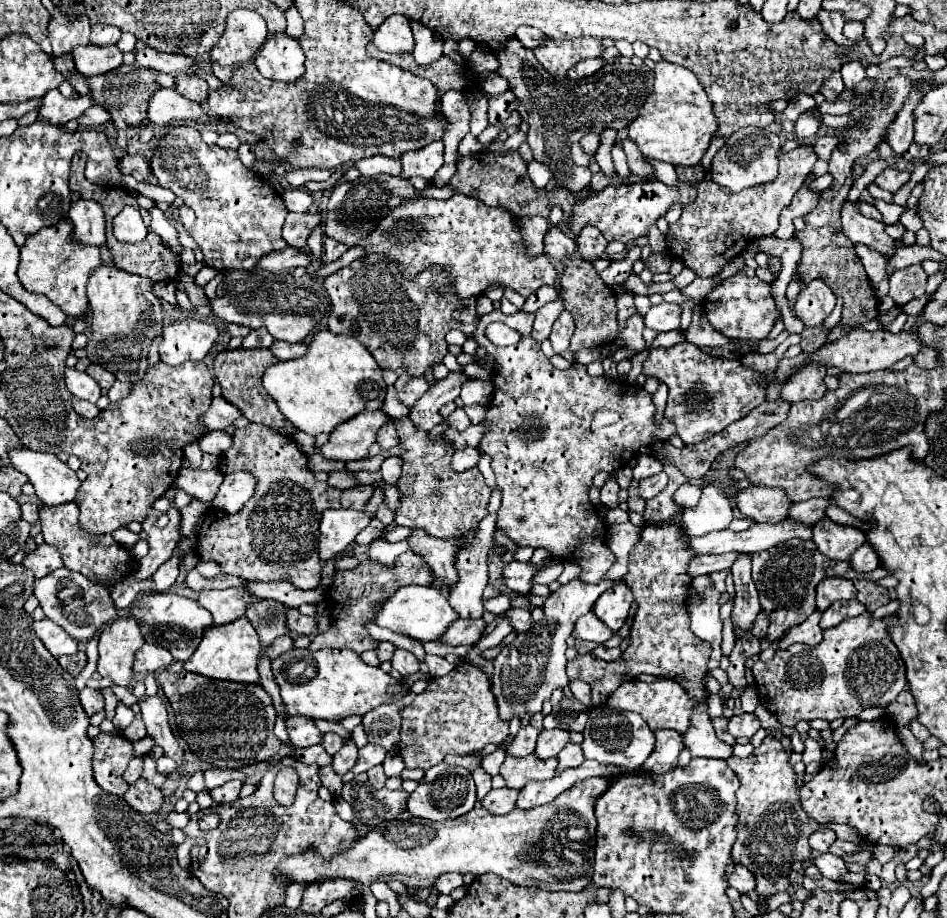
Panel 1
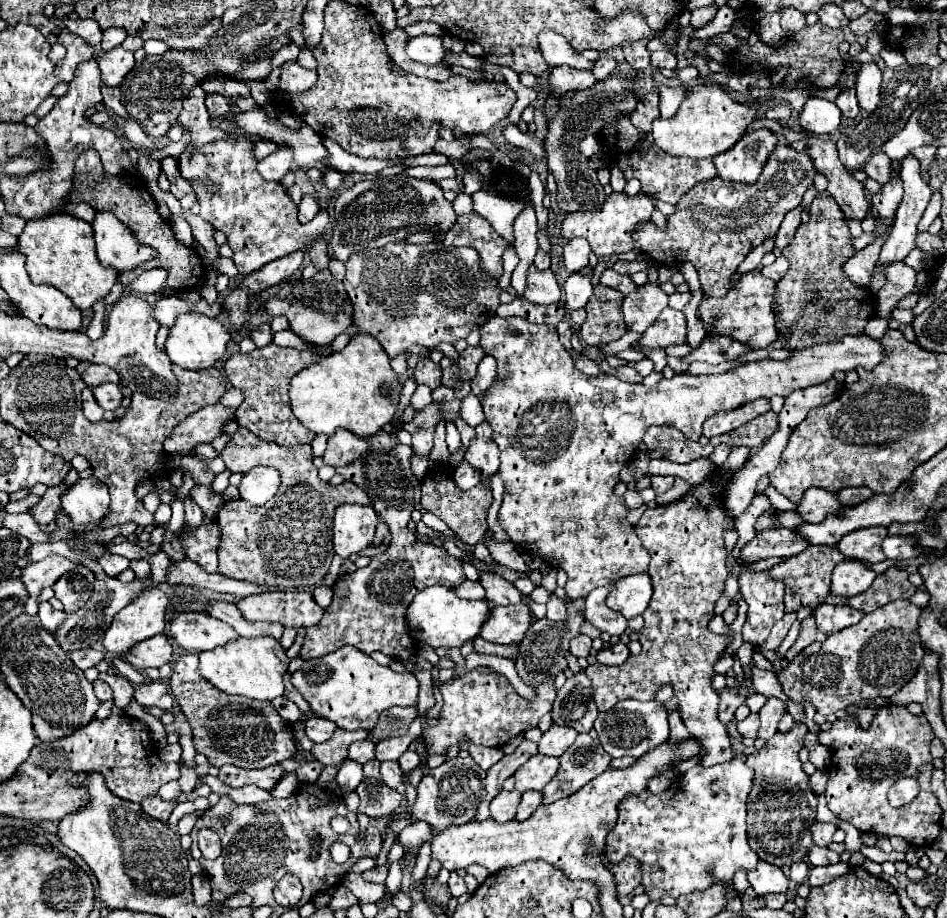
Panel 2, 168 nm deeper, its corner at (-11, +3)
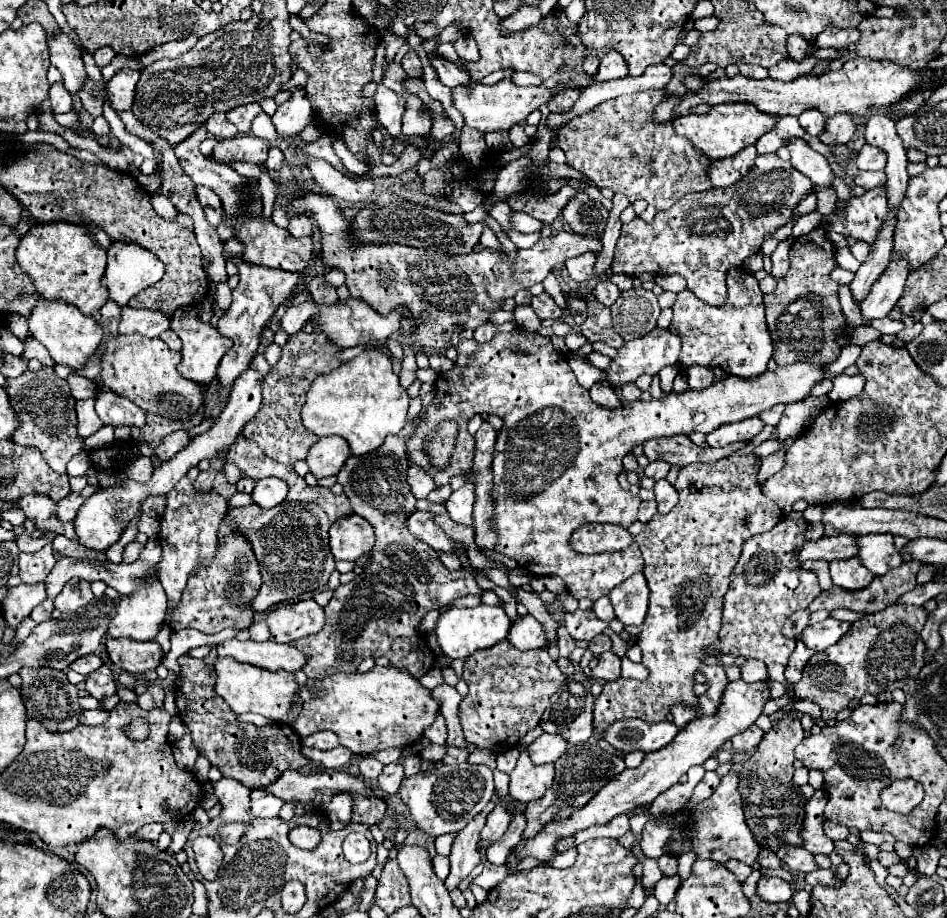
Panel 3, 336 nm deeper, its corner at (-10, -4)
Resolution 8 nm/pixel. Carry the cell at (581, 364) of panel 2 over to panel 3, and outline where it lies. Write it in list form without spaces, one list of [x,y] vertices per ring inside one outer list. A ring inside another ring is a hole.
[[[594,383],[590,387],[590,397],[592,397],[594,403],[598,403],[602,407],[608,407],[608,409],[614,409],[614,407],[620,405],[620,399],[616,397],[614,389],[606,383]]]

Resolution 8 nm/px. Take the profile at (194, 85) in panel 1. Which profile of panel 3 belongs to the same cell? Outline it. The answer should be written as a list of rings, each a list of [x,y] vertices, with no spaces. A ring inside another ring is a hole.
[[[212,113],[206,121],[206,127],[208,127],[208,133],[216,139],[234,137],[238,133],[238,129],[224,117],[224,113]]]

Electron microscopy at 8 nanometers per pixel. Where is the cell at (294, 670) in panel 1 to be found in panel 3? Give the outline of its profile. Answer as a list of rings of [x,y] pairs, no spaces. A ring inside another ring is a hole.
[[[378,665],[366,673],[334,673],[308,679],[300,687],[300,697],[304,699],[304,709],[294,723],[294,731],[306,737],[308,733],[330,729],[338,735],[340,745],[352,753],[412,745],[422,737],[422,731],[434,721],[438,711],[430,691],[418,679],[412,679],[408,671]]]

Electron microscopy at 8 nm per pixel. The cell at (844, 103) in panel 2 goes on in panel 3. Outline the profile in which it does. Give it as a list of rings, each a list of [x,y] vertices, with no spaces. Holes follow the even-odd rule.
[[[836,113],[834,117],[828,119],[826,131],[820,135],[820,139],[826,145],[848,143],[856,135],[856,131],[858,131],[858,125],[854,121],[854,115],[850,115],[850,113]]]

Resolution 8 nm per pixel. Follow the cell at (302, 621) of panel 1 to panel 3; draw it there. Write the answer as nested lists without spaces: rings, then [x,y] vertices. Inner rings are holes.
[[[314,599],[284,603],[268,611],[264,621],[268,623],[272,641],[290,643],[318,633],[324,627],[324,609]]]

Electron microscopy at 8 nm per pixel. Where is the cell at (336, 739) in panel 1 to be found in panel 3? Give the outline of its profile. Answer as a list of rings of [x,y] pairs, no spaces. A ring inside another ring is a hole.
[[[370,755],[362,757],[362,759],[360,759],[360,763],[358,763],[358,769],[360,769],[360,773],[362,773],[364,777],[368,777],[368,779],[376,779],[376,777],[380,775],[382,767],[384,767],[384,765],[382,765],[378,759],[370,757]]]

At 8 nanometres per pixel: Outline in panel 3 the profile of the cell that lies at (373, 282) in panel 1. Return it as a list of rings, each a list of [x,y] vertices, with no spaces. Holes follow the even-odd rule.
[[[316,193],[302,195],[304,197],[294,203],[292,211],[312,213],[316,219],[322,231],[322,261],[328,267],[342,269],[346,273],[346,287],[350,295],[372,305],[372,309],[380,315],[388,315],[396,309],[396,305],[410,309],[410,317],[402,319],[402,343],[420,351],[446,349],[458,327],[476,329],[484,325],[508,297],[514,297],[516,291],[528,289],[546,279],[554,265],[580,253],[600,253],[602,249],[600,237],[576,235],[572,231],[560,231],[558,235],[540,239],[530,249],[518,249],[512,265],[508,265],[508,255],[500,249],[450,255],[406,245],[354,245],[354,241],[348,239],[350,221],[342,217],[332,199]]]

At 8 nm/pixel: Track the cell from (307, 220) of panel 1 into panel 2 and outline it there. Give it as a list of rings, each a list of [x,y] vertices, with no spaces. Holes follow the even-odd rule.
[[[317,238],[311,242],[311,246],[307,246],[309,250],[309,260],[313,262],[313,266],[321,272],[321,270],[327,270],[329,268],[329,254],[327,254],[327,244],[323,238]]]

